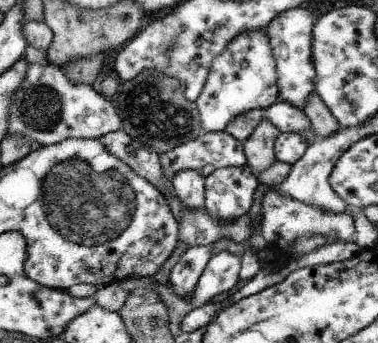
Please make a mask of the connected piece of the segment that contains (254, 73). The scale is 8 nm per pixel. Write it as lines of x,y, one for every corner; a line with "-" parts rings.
263,29
245,32
237,36
237,39
229,45
229,48
222,53
214,62
208,76
208,83
204,86
204,91
195,102
201,117
202,132
225,131
226,127
240,115
250,111
260,109
266,110
278,99
277,74
275,62
271,55
269,40

